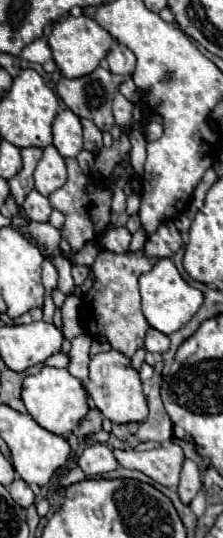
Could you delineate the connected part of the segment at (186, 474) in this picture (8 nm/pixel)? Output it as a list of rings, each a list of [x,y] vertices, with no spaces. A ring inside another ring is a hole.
[[[186,459],[182,473],[180,473],[180,485],[178,485],[178,495],[180,495],[182,503],[190,503],[196,497],[196,493],[200,491],[200,487],[202,487],[200,469],[194,461]]]

